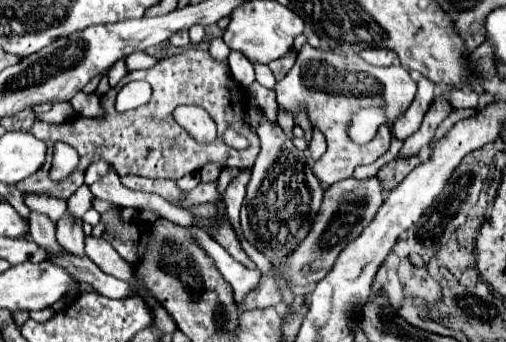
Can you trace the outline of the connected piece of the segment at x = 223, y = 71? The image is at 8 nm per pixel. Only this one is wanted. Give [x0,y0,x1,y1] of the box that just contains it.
[17,48,259,200]

